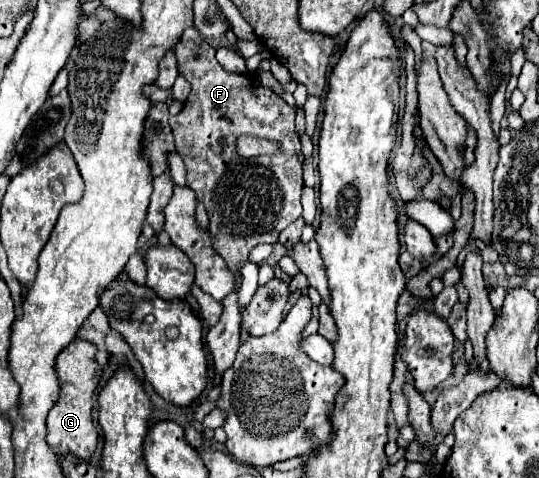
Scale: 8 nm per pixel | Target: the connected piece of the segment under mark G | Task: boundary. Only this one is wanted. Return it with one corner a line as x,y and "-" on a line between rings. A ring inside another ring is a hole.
77,338
57,356
55,372
57,372
61,390
59,390
59,398
55,406
49,410
49,416
47,416
47,444
57,456
73,454
75,458
89,460
97,448
99,434
91,420
93,392
99,386
99,378
97,378
99,364
95,360
95,352
97,348
91,342

